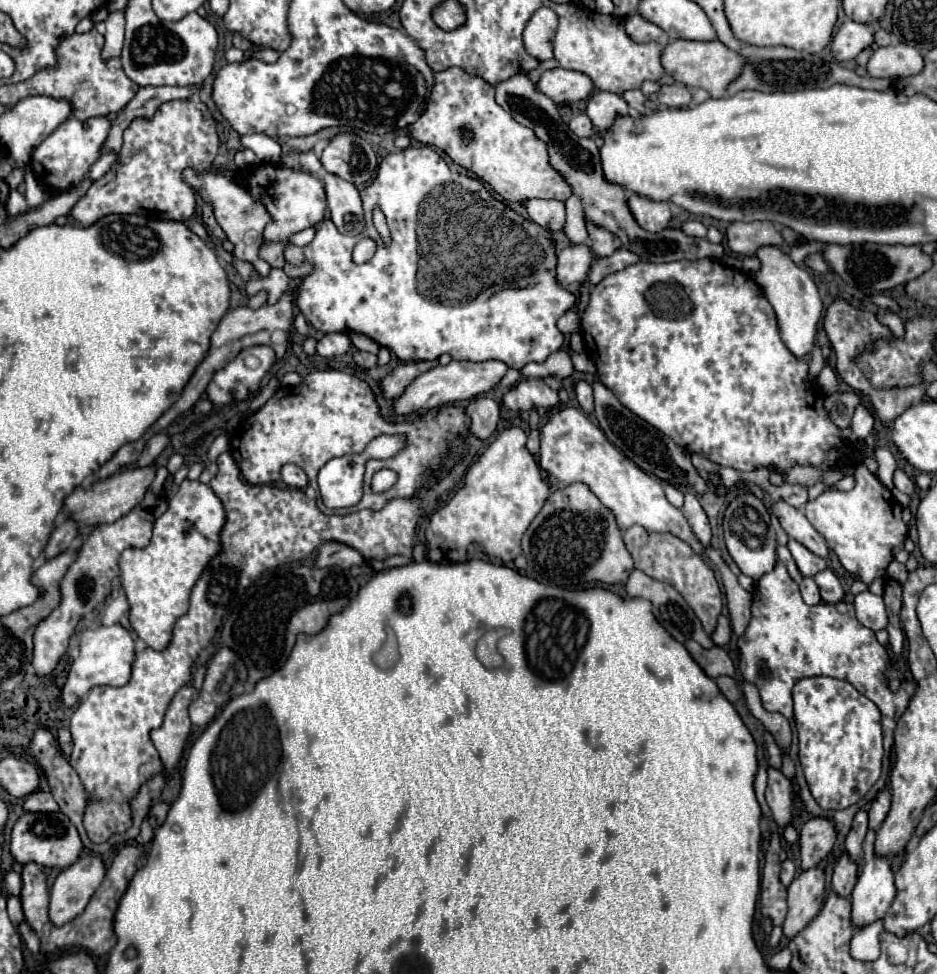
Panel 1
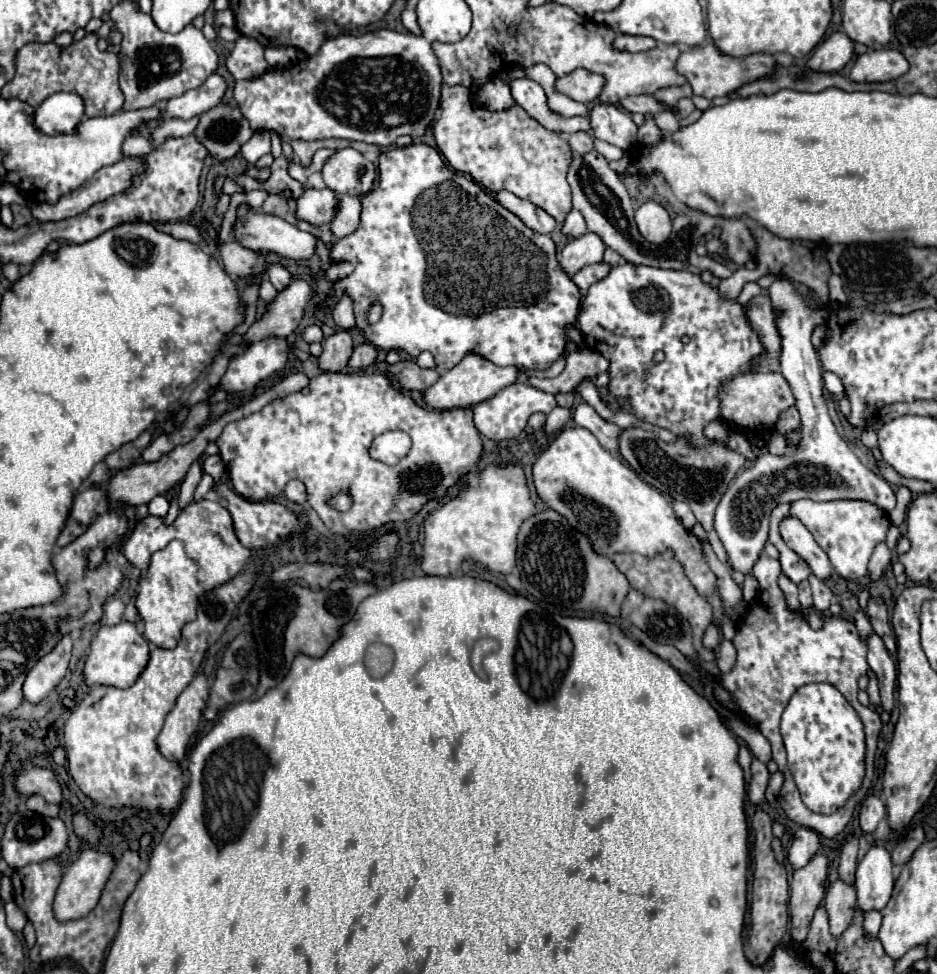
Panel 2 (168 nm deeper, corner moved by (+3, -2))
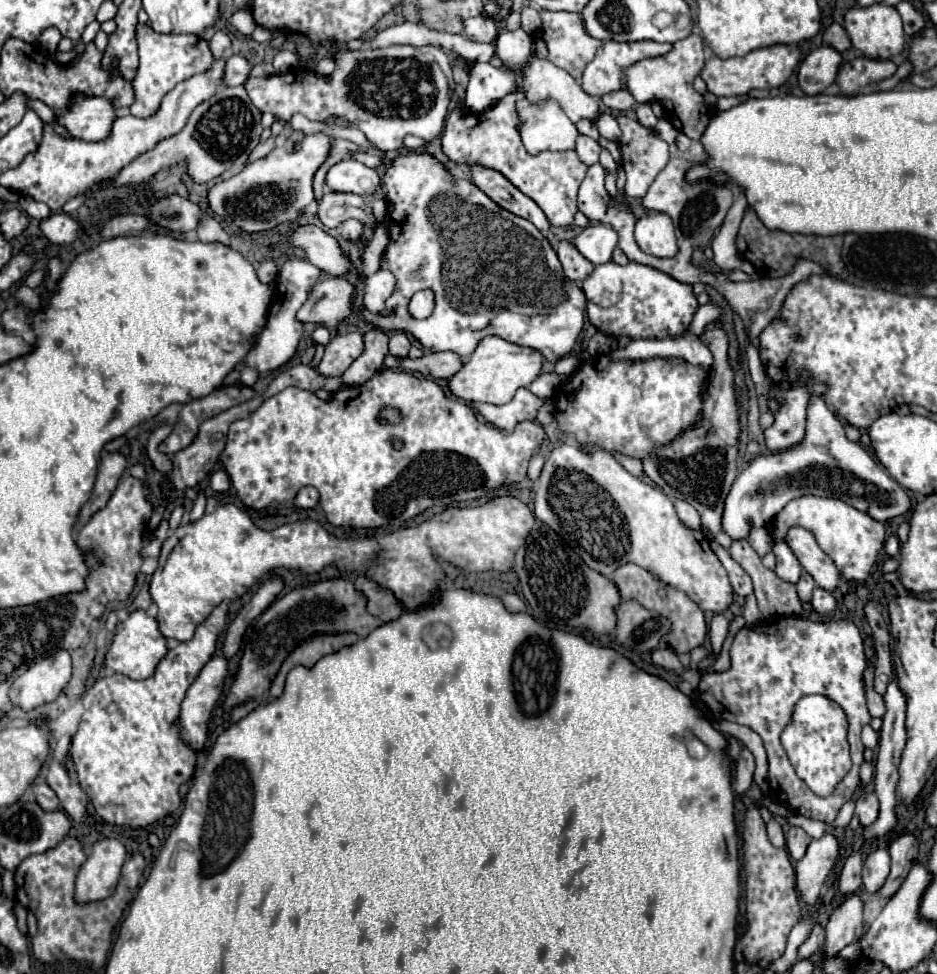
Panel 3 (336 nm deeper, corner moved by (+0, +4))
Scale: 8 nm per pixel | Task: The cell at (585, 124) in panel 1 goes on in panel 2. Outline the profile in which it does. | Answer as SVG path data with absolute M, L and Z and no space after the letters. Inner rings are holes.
M586 132L570 134L570 136L568 136L568 144L570 144L570 148L572 148L576 154L580 154L580 156L592 152L592 148L594 148L594 146L592 146L592 138L590 138Z

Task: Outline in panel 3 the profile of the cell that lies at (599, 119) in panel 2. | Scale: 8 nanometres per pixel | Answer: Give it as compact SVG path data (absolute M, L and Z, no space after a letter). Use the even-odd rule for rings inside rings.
M601 112L599 118L595 120L597 128L599 128L599 134L609 138L609 140L619 140L621 138L621 128L619 128L619 122L615 118L615 114L611 112Z

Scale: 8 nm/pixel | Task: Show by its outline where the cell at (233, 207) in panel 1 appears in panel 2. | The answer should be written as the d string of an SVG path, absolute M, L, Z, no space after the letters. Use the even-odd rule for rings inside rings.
M240 204L240 208L238 208L238 220L234 224L234 238L236 238L236 242L240 242L242 246L246 246L250 250L274 252L288 260L310 260L316 252L316 236L302 232L294 224L290 224L278 216L256 214L248 204Z

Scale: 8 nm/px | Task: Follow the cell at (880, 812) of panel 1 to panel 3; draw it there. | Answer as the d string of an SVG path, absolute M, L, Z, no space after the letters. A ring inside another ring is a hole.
M867 790L859 800L857 800L857 808L855 808L855 814L859 816L859 822L863 828L871 826L877 816L879 816L879 800L877 800L877 794L873 790Z

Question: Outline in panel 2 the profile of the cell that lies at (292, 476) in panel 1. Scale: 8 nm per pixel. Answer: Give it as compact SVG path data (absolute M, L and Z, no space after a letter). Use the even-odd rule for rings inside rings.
M292 480L288 482L286 490L284 490L284 496L290 500L290 502L296 502L296 504L306 504L306 486L300 482L300 480Z

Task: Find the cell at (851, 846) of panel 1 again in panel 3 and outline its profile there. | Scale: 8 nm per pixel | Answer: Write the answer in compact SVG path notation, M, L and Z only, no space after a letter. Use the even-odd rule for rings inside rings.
M853 850L849 854L849 858L845 860L845 866L841 870L839 876L839 890L843 894L847 892L855 892L861 888L861 866L863 866L863 858L859 850Z

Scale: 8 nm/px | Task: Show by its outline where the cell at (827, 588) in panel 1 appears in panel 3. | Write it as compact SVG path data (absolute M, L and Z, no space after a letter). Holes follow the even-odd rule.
M819 586L813 590L811 604L813 604L813 610L821 612L821 614L831 614L835 610L835 606L837 606L835 598L831 596L831 592L827 592L827 590L819 588Z

